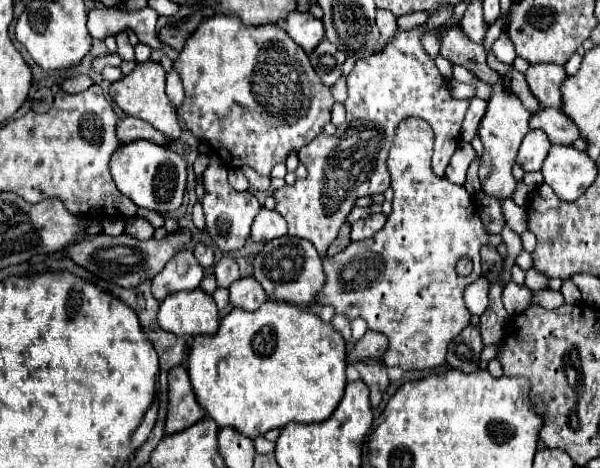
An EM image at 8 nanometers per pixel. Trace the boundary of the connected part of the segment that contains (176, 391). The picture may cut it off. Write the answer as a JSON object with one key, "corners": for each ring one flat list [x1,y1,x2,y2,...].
{"corners":[[187,365,173,367,169,373,169,413,165,435,179,433,205,417,205,409,199,403,195,405,195,393,189,381]]}

